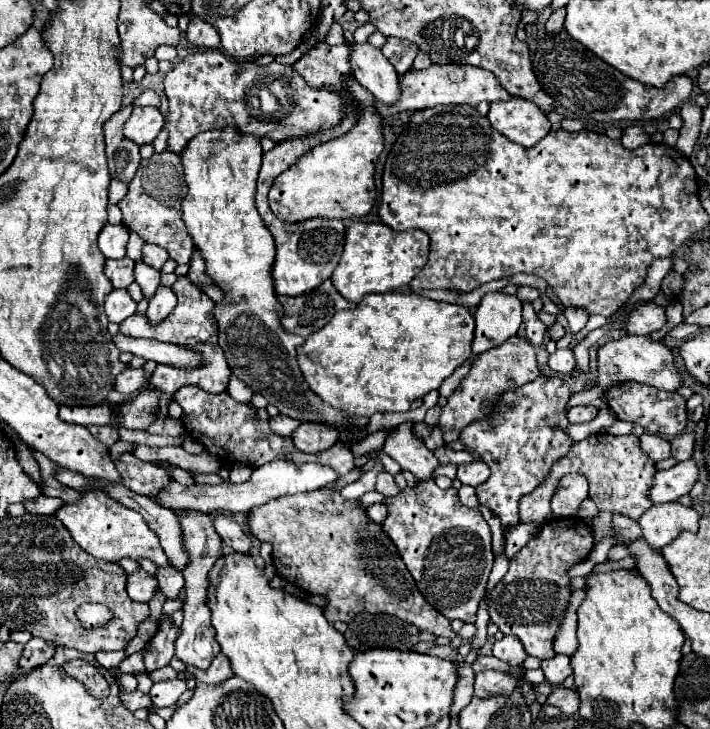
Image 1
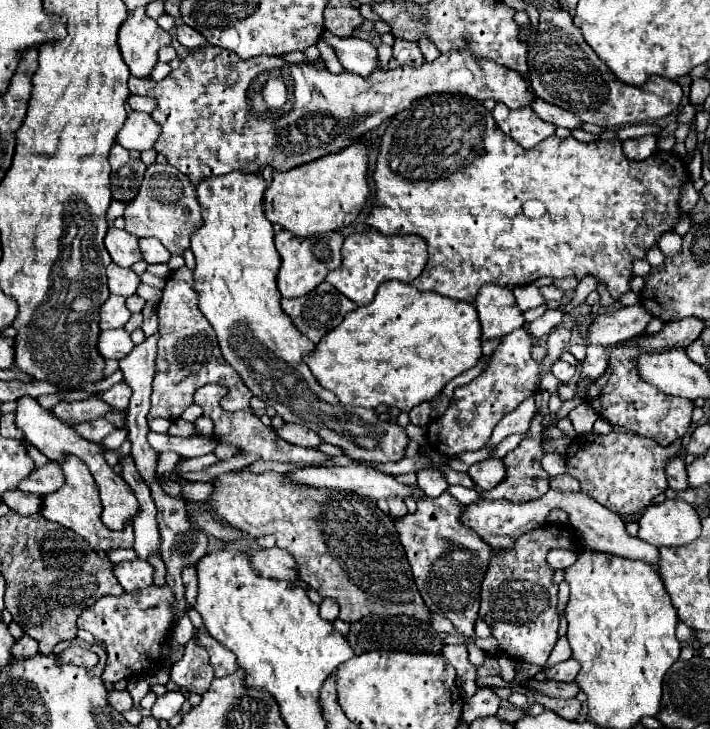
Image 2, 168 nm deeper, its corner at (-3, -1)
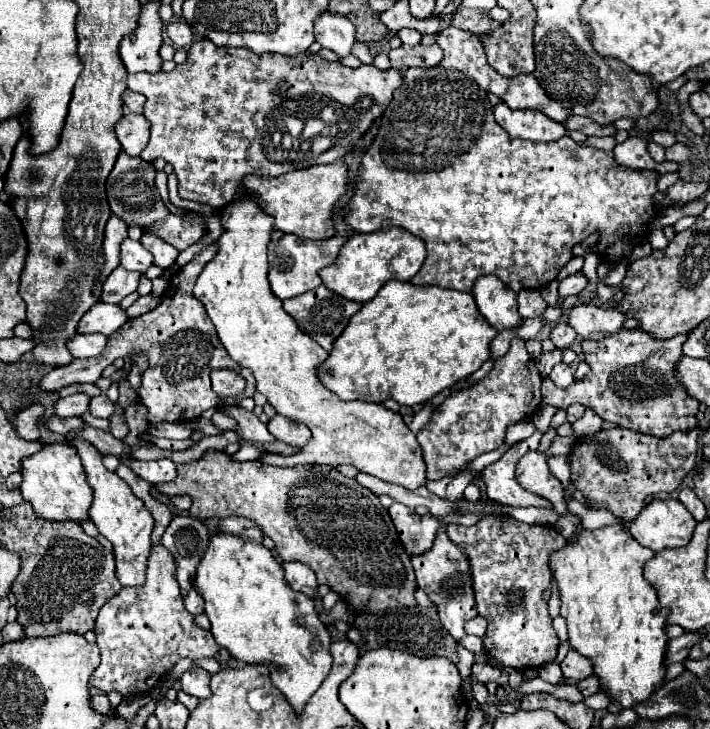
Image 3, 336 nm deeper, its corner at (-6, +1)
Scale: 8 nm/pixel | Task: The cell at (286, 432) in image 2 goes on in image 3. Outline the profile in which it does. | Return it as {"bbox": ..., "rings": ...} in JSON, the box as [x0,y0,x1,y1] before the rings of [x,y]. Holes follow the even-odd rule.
{"bbox":[268,414,310,446],"rings":[[[276,414],[270,422],[268,422],[268,430],[270,434],[280,440],[280,442],[286,442],[290,446],[306,446],[308,440],[310,440],[310,430],[304,426],[304,424],[298,424],[298,422],[292,422],[290,418],[284,418],[280,414]]]}

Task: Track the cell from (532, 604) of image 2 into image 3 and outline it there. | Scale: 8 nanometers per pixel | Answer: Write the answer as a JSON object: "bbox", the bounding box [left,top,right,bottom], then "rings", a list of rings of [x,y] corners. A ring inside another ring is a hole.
{"bbox":[448,520,566,670],"rings":[[[480,520],[474,526],[462,524],[448,524],[450,540],[456,540],[458,546],[470,556],[472,566],[472,580],[474,580],[474,594],[476,606],[480,616],[488,620],[488,630],[484,634],[484,650],[504,666],[512,666],[516,670],[538,668],[546,662],[552,662],[558,654],[558,636],[552,628],[552,618],[548,614],[548,602],[544,600],[542,592],[550,586],[550,568],[548,558],[552,552],[562,550],[566,546],[566,538],[552,526],[534,526],[534,524],[510,524],[510,528],[500,528],[494,520]]]}

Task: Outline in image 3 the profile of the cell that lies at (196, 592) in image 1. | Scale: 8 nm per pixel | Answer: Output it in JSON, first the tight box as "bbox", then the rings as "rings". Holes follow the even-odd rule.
{"bbox":[180,666,212,698],"rings":[[[192,666],[192,670],[184,672],[180,676],[180,684],[182,684],[182,690],[190,696],[196,696],[196,698],[210,698],[212,696],[212,690],[210,690],[210,674],[200,668],[200,666]]]}

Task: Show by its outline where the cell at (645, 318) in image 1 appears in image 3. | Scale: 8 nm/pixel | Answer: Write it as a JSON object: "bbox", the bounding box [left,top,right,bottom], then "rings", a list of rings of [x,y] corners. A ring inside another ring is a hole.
{"bbox":[568,304,626,340],"rings":[[[580,304],[570,310],[568,324],[584,340],[602,340],[624,328],[626,314],[618,308],[604,308],[594,304]]]}

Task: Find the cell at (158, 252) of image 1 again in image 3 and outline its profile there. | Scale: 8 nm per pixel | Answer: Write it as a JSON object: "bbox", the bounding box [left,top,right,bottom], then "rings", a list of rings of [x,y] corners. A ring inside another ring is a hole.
{"bbox":[140,236,178,268],"rings":[[[142,236],[140,242],[146,250],[150,250],[150,254],[154,256],[156,266],[170,268],[178,258],[178,250],[174,246],[170,246],[168,242],[164,242],[162,238],[158,238],[158,236]]]}

